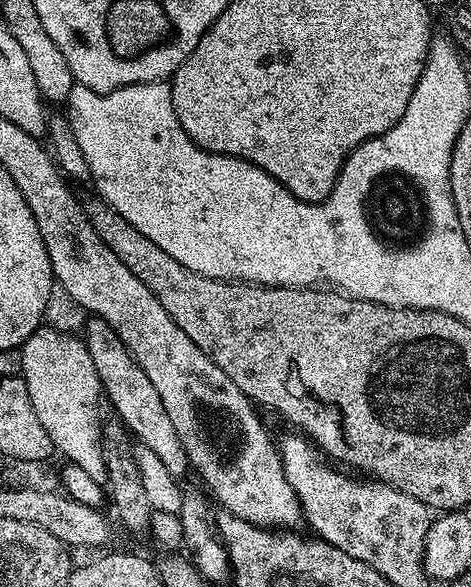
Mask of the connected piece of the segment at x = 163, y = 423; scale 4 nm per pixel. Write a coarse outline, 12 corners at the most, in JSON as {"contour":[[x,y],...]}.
{"contour":[[105,321],[83,332],[107,401],[176,479],[189,458],[159,391]]}

